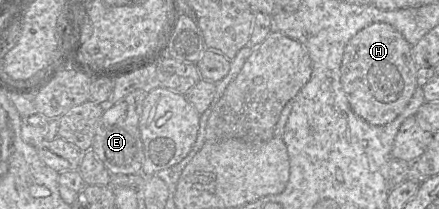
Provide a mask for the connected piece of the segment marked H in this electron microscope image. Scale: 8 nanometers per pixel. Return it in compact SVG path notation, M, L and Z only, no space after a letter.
M373 23L347 42L340 80L352 111L371 125L384 126L394 121L408 105L418 86L418 68L412 56L412 45L401 33L390 24Z

